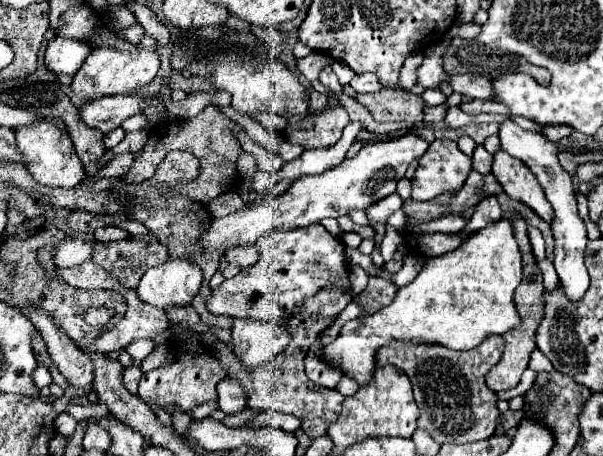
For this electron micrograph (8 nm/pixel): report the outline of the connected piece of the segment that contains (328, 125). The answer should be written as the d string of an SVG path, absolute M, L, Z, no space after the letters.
M343 106L327 108L317 114L309 112L305 118L289 118L289 114L283 114L283 118L287 120L283 138L303 148L333 146L339 142L341 132L347 126L347 112Z

